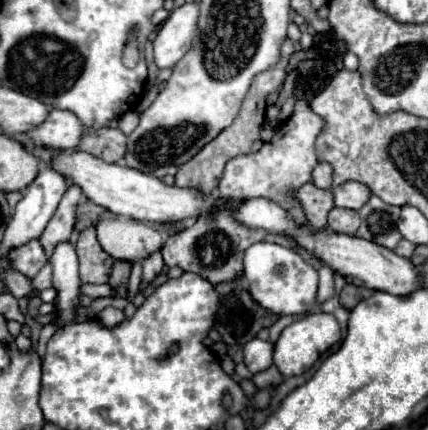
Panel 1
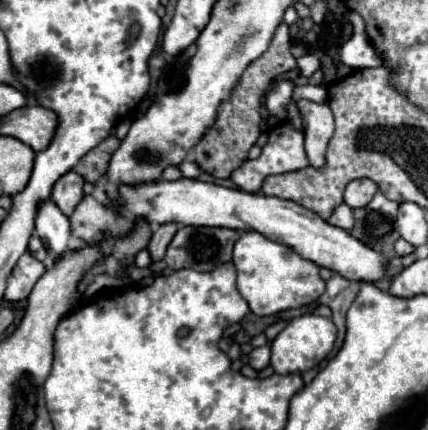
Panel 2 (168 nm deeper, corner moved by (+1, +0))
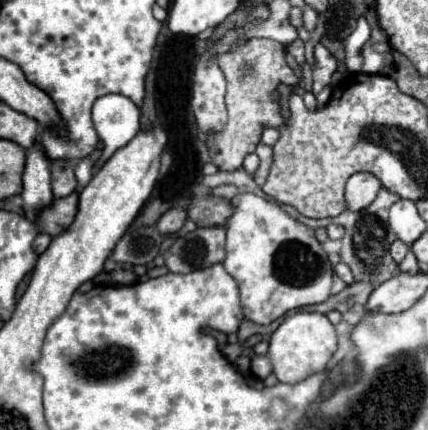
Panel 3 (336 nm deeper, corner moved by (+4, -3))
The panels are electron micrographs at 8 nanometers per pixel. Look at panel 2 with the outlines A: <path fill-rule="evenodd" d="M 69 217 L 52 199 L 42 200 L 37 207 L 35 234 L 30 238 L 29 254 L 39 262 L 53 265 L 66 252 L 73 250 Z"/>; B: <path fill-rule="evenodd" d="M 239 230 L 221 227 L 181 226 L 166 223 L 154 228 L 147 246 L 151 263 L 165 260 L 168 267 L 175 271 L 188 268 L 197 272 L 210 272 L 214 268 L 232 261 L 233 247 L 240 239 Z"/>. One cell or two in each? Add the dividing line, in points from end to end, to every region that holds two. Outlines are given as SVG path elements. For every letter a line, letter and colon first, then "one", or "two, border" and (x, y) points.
A: two, border (35, 232), (46, 251), (46, 262)
B: two, border (179, 227), (169, 241), (164, 258)

